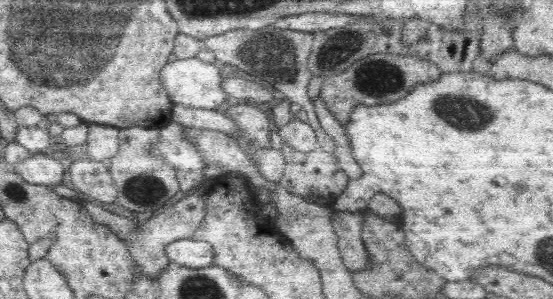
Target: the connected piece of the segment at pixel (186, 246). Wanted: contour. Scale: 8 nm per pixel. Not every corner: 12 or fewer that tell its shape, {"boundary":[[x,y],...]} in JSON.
{"boundary":[[192,238],[165,246],[172,263],[207,267],[214,260],[210,243]]}

